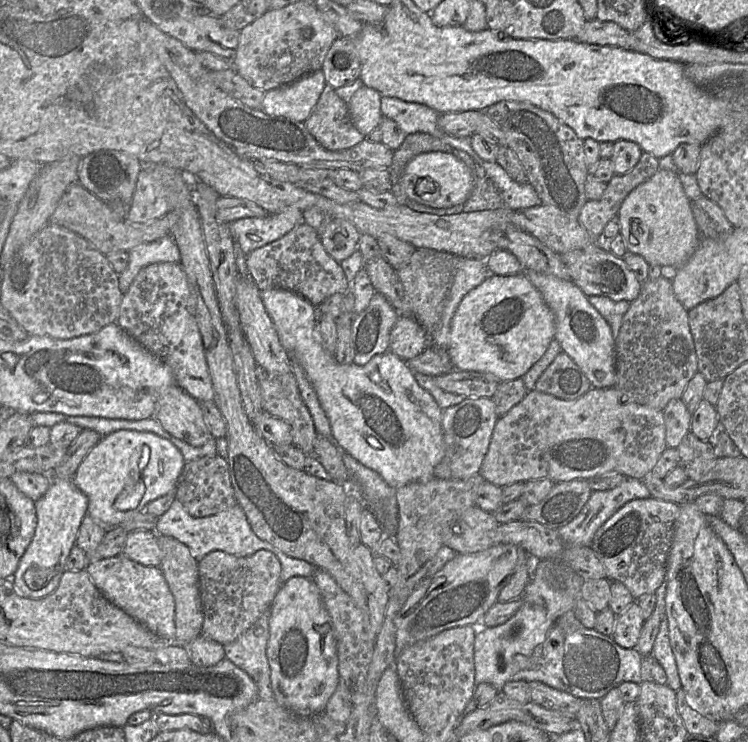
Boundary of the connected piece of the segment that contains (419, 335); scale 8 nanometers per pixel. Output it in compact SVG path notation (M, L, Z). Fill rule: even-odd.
M399 315L390 332L389 351L407 362L428 347L428 333L412 316Z

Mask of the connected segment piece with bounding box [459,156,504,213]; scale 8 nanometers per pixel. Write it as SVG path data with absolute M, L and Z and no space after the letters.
M468 156L459 159L467 165L472 175L472 189L461 213L502 208L503 198L484 168Z

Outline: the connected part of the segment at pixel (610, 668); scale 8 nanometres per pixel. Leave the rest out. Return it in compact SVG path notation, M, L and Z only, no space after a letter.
M568 611L557 621L555 641L547 646L545 656L537 656L536 661L524 664L523 653L515 655L519 672L512 681L539 681L552 688L567 692L582 699L601 699L613 688L623 682L642 682L641 663L643 656L636 648L623 648L611 636L586 628Z

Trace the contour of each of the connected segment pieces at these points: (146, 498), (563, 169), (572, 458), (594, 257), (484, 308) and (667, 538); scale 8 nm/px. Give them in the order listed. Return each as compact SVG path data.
M118 430L101 437L72 480L88 498L87 514L107 529L143 512L149 502L175 492L185 463L179 449L167 439L150 432Z
M500 101L485 112L503 131L505 146L517 155L542 204L555 206L568 216L578 218L588 201L585 182L590 169L585 160L584 140L553 114L528 102Z
M592 387L575 400L562 400L532 390L510 411L499 417L479 473L486 481L500 487L544 478L560 483L603 474L622 474L642 480L653 470L666 448L663 411L628 401L615 387Z
M593 243L583 249L573 250L561 255L566 264L571 280L588 297L592 295L606 296L615 301L635 300L642 288L642 283L635 273L628 268L623 258L615 256L606 245Z
M525 274L490 275L467 293L451 321L447 353L454 369L495 376L500 382L522 378L555 338L553 312Z
M653 497L635 499L621 507L594 535L591 546L605 568L606 578L623 583L632 593L635 601L645 594L654 594L661 584L667 581L668 557L679 512L680 505L674 502Z

